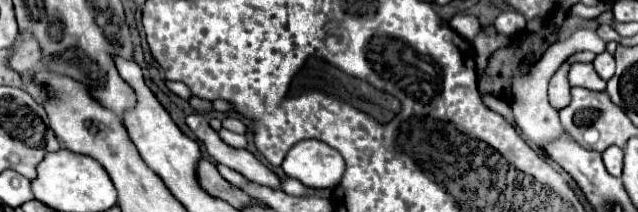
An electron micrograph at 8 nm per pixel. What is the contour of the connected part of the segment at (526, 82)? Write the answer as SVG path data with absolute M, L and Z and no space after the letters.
M577 30L571 38L555 42L549 50L546 50L541 60L536 62L526 72L516 74L513 78L513 100L509 102L513 116L515 116L515 124L519 126L521 134L535 146L541 146L543 142L551 142L551 138L557 138L563 132L563 126L559 122L557 112L549 106L547 100L547 82L553 76L553 72L573 54L583 52L583 50L591 50L595 54L605 52L605 42L595 34L595 30Z

